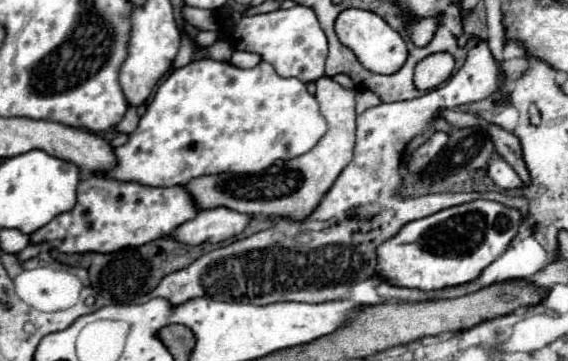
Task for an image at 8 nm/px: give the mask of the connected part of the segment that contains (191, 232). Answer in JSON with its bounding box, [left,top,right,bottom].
[171,209,249,245]

